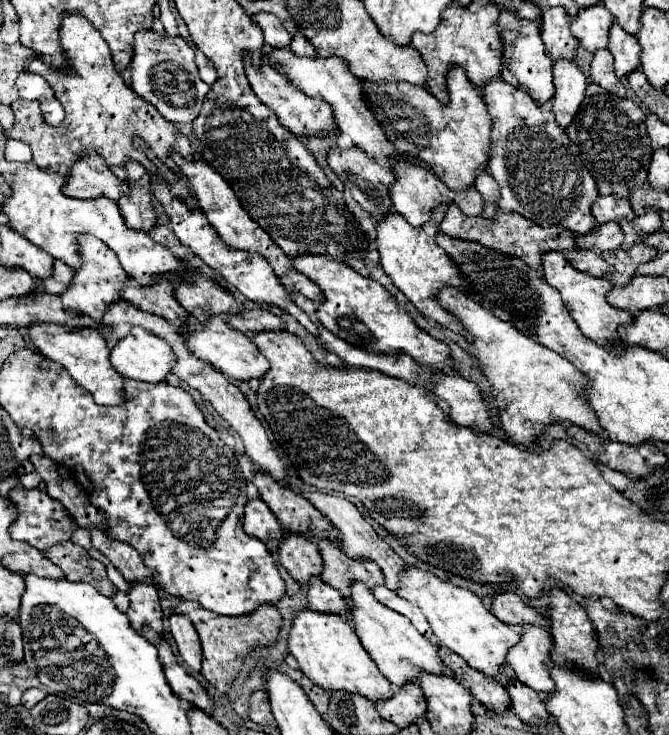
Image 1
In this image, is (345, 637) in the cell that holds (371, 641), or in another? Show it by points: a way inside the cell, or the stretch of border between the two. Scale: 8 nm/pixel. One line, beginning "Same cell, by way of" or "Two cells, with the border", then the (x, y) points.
Two cells, with the border (346, 619), (350, 627), (356, 632), (358, 639), (362, 642), (362, 647), (378, 666), (378, 669), (396, 687)

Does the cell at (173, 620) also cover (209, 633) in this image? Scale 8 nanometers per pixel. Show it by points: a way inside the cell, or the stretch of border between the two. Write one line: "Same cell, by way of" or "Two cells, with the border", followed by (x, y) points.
Two cells, with the border (173, 614), (187, 617), (198, 632), (203, 657), (198, 674)

